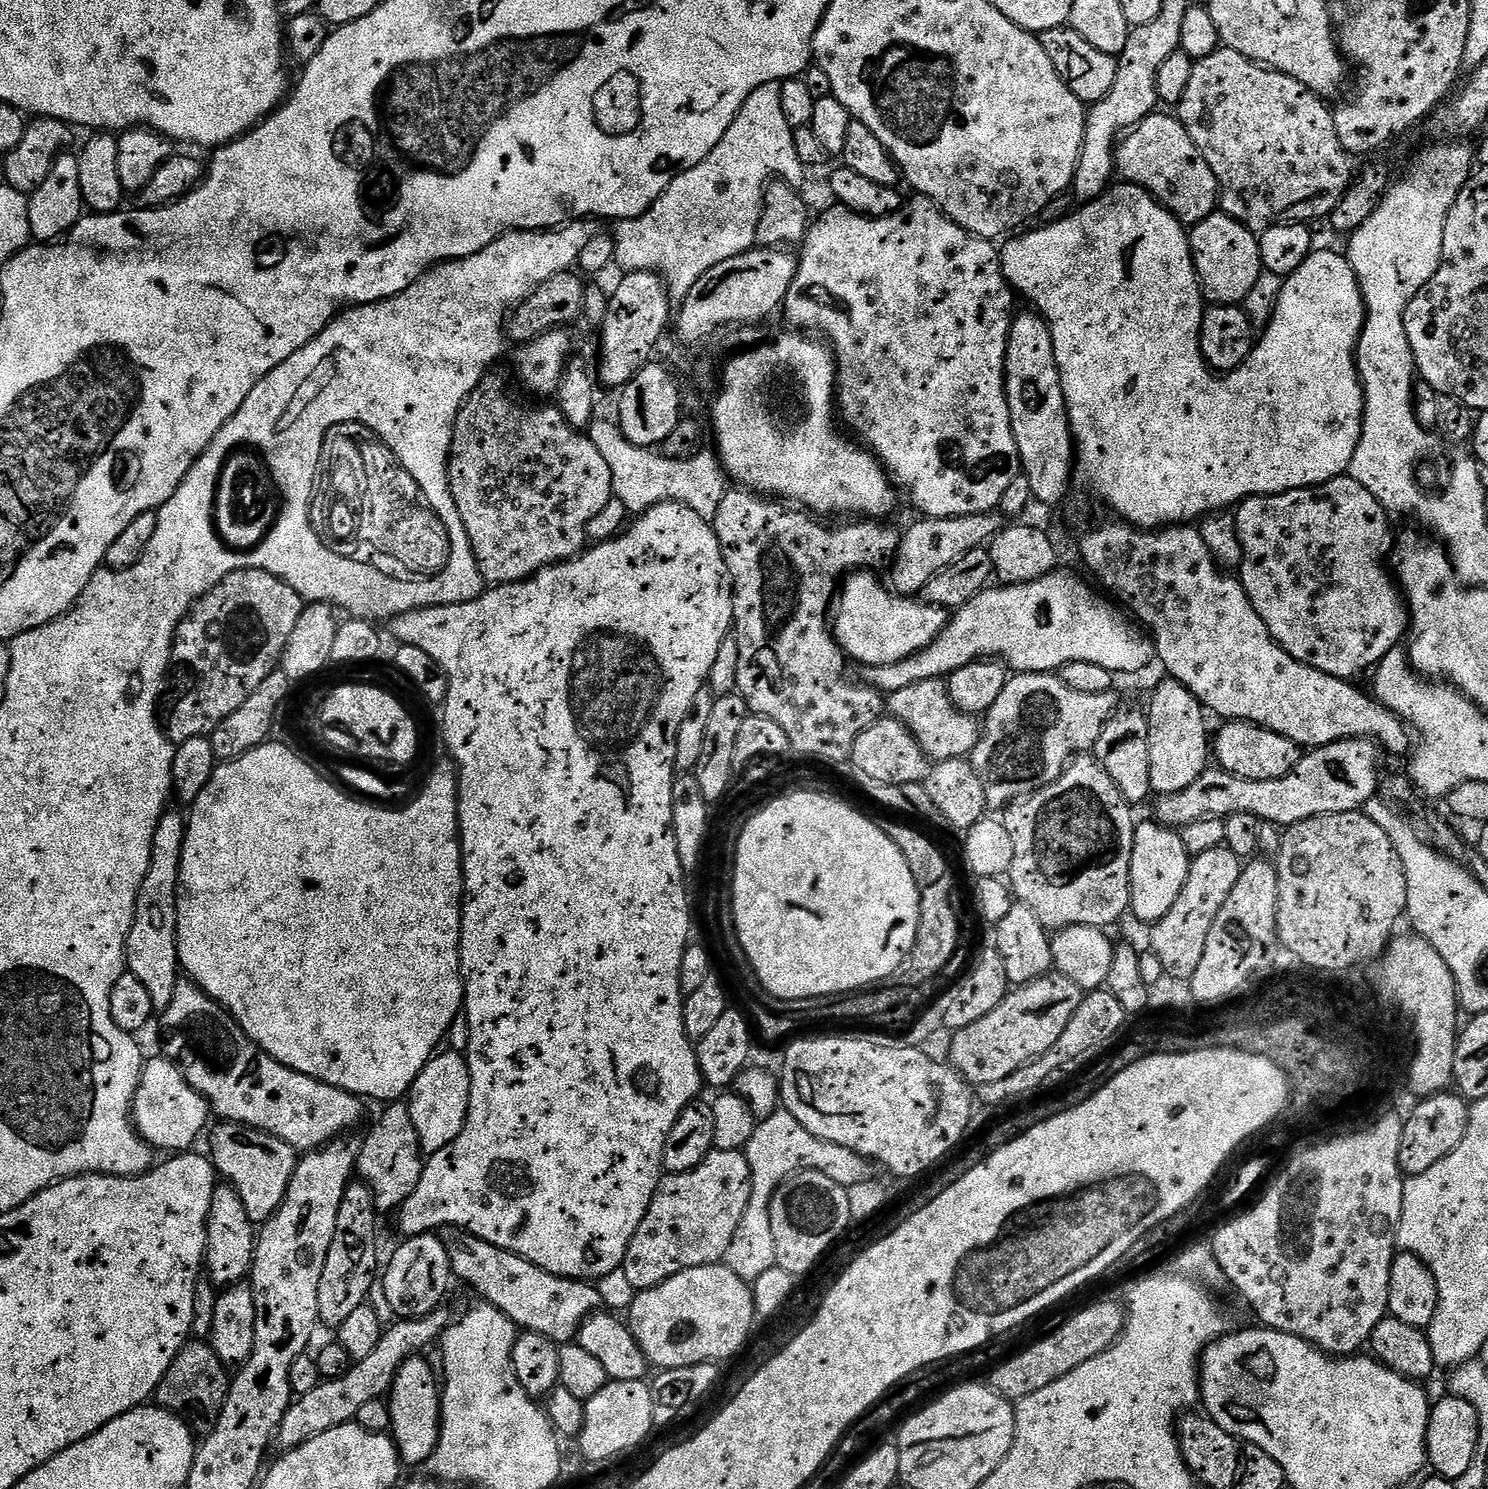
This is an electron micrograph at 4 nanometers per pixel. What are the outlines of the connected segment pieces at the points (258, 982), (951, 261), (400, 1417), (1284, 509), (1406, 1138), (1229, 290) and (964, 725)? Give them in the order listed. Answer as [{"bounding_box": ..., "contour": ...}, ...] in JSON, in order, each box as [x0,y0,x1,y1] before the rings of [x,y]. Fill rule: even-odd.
[{"bounding_box":[176,742,464,1102],"contour":[[[265,742],[245,756],[236,760],[221,763],[212,772],[210,782],[206,782],[206,790],[198,794],[198,798],[191,805],[192,816],[187,817],[186,831],[184,833],[184,849],[182,850],[182,862],[180,863],[180,890],[176,905],[178,906],[178,926],[176,927],[176,945],[180,955],[180,967],[186,973],[187,979],[196,984],[205,992],[211,1000],[218,1002],[242,1026],[242,1030],[262,1052],[270,1054],[282,1066],[294,1070],[298,1074],[306,1074],[315,1080],[326,1082],[338,1090],[346,1090],[351,1096],[372,1100],[384,1100],[383,1102],[396,1102],[409,1095],[409,1088],[427,1066],[429,1060],[435,1056],[441,1047],[440,1039],[447,1034],[455,1022],[456,1016],[461,1015],[464,1007],[464,977],[460,974],[460,914],[464,903],[464,862],[460,858],[460,823],[458,822],[458,810],[456,809],[456,795],[452,785],[452,772],[448,768],[440,768],[436,776],[432,776],[432,788],[424,792],[424,800],[416,802],[416,808],[408,812],[400,812],[400,816],[388,816],[388,812],[372,812],[372,808],[360,808],[362,802],[352,804],[352,798],[346,798],[339,790],[330,786],[327,775],[315,772],[300,756],[295,756],[284,744],[272,744]]]},{"bounding_box":[782,199,1021,519],"contour":[[[915,199],[909,204],[907,201],[894,214],[877,220],[871,216],[860,216],[849,208],[839,206],[826,209],[817,220],[815,217],[809,223],[808,232],[804,235],[802,247],[799,249],[794,282],[790,282],[782,313],[784,312],[785,318],[792,323],[789,325],[793,329],[804,334],[819,334],[830,345],[836,358],[834,404],[843,427],[880,461],[893,485],[908,494],[909,502],[921,512],[921,517],[956,519],[968,515],[995,513],[999,509],[1002,493],[1009,488],[1010,482],[1014,482],[1016,476],[1021,475],[1020,455],[1014,442],[1008,395],[1004,389],[1004,359],[1008,331],[1014,319],[1014,292],[1004,278],[1004,271],[1000,268],[1000,254],[993,241],[971,236],[967,230],[959,228],[949,216],[944,215],[931,200]]]},{"bounding_box":[387,1358,441,1465],"contour":[[[413,1358],[407,1360],[398,1370],[398,1374],[392,1383],[387,1406],[390,1410],[390,1422],[392,1423],[390,1435],[395,1440],[401,1461],[405,1465],[427,1465],[428,1459],[436,1452],[438,1438],[440,1437],[441,1395],[441,1385],[437,1383],[427,1359]]]},{"bounding_box":[1235,474,1410,681],"contour":[[[1345,474],[1317,488],[1299,488],[1289,492],[1279,492],[1276,496],[1251,496],[1243,501],[1235,509],[1236,518],[1236,542],[1240,546],[1238,565],[1240,573],[1238,579],[1244,592],[1250,598],[1258,618],[1264,623],[1264,629],[1272,635],[1272,639],[1290,658],[1294,658],[1307,668],[1318,670],[1327,676],[1336,676],[1340,680],[1351,681],[1352,676],[1359,672],[1375,669],[1377,664],[1392,647],[1399,645],[1405,639],[1410,628],[1410,613],[1406,607],[1406,601],[1401,589],[1394,583],[1393,577],[1384,573],[1380,565],[1380,552],[1376,549],[1376,543],[1388,536],[1389,513],[1375,500],[1370,493],[1358,482],[1352,480],[1351,475]]]},{"bounding_box":[1398,1091,1469,1177],"contour":[[[1455,1091],[1440,1092],[1437,1096],[1426,1096],[1419,1101],[1420,1104],[1404,1120],[1402,1130],[1402,1146],[1398,1150],[1398,1162],[1400,1170],[1405,1177],[1417,1176],[1434,1162],[1446,1158],[1462,1142],[1462,1138],[1468,1129],[1469,1101]]]},{"bounding_box":[1190,214,1262,305],"contour":[[[1214,214],[1191,229],[1190,243],[1196,276],[1203,295],[1212,304],[1239,305],[1248,297],[1250,290],[1254,290],[1254,282],[1258,282],[1262,271],[1257,233],[1234,218]]]},{"bounding_box":[886,679,981,762],"contour":[[[943,679],[914,682],[914,686],[887,693],[886,712],[891,719],[911,730],[918,746],[932,762],[967,757],[980,737],[981,725],[971,715],[957,711]]]}]

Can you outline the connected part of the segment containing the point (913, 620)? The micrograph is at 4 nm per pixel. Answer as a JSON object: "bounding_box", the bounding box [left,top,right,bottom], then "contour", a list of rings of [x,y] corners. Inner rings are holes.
{"bounding_box":[830,570,950,668],"contour":[[[861,570],[849,575],[839,585],[838,599],[830,616],[830,627],[849,661],[857,660],[860,666],[881,668],[902,662],[930,646],[950,616],[945,609],[936,608],[933,604],[925,604],[916,598],[895,596],[872,575],[871,571]]]}

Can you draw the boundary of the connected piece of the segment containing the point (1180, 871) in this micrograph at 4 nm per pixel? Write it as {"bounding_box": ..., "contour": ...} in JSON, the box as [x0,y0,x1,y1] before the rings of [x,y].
{"bounding_box":[1130,822,1190,926],"contour":[[[1158,822],[1152,824],[1137,823],[1132,857],[1130,858],[1130,905],[1131,915],[1136,915],[1145,926],[1151,926],[1166,914],[1170,906],[1178,902],[1182,886],[1186,886],[1190,857],[1182,842],[1180,832]]]}

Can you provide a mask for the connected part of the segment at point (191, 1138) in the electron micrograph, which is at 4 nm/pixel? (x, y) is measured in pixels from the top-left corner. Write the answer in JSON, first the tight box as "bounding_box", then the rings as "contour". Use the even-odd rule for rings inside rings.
{"bounding_box":[132,1058,210,1154],"contour":[[[157,1058],[157,1060],[149,1059],[145,1063],[144,1073],[140,1075],[140,1085],[136,1096],[132,1099],[132,1123],[139,1132],[143,1143],[153,1149],[161,1148],[162,1151],[168,1152],[164,1154],[179,1154],[189,1151],[195,1145],[192,1143],[199,1138],[200,1131],[204,1127],[206,1127],[205,1129],[209,1127],[208,1116],[210,1117],[210,1105],[202,1098],[202,1094],[198,1094],[192,1089],[190,1082],[186,1082],[182,1070],[173,1060]]]}

